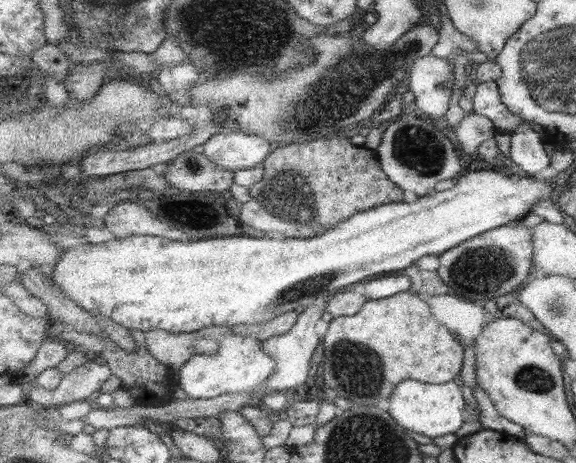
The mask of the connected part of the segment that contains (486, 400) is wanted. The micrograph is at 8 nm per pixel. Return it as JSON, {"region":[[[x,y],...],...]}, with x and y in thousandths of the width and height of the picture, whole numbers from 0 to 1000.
{"region":[[[832,827],[821,840],[828,864],[830,907],[839,927],[854,927],[863,933],[877,933],[910,948],[918,935],[915,927],[903,916],[885,909],[884,903],[875,901],[865,886],[859,870],[854,866],[851,851]]]}

